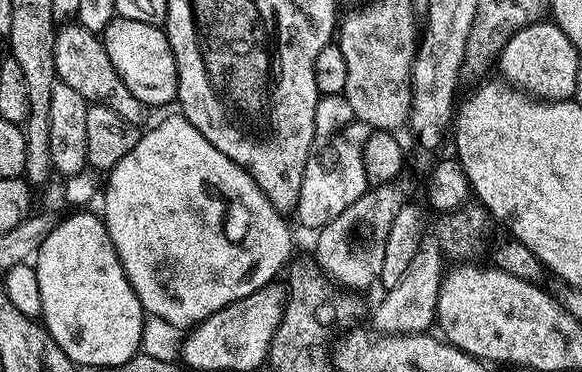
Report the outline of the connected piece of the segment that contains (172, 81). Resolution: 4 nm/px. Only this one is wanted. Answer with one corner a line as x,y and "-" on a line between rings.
113,17
103,31
103,43
115,72
145,106
165,106
177,96
177,61
169,38
161,26
152,26
139,20

